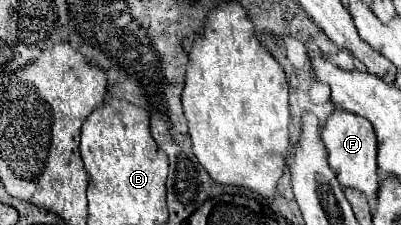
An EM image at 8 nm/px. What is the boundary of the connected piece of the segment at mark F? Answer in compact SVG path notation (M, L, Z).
M333 111L333 115L327 119L321 131L321 139L327 149L329 167L337 175L341 189L355 189L367 195L369 205L375 205L379 193L379 175L377 175L377 139L371 123L347 111Z

